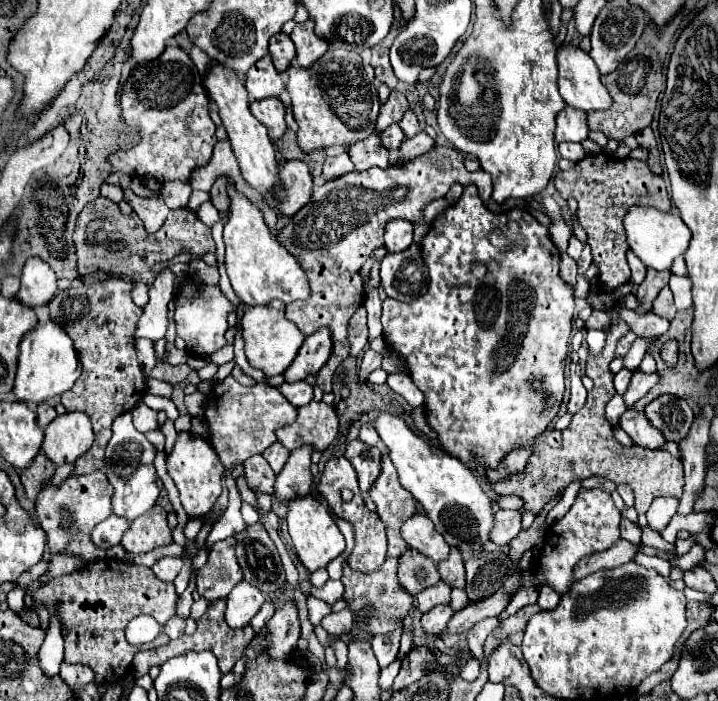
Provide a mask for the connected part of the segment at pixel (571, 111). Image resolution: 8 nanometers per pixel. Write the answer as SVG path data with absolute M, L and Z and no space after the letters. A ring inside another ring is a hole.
M566 106L556 116L556 142L584 142L588 138L588 118L586 112Z

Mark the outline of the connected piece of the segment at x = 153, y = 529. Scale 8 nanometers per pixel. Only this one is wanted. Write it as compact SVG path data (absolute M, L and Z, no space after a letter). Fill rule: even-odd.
M160 504L152 506L146 514L136 518L122 538L126 552L134 556L152 552L154 548L168 544L172 544L172 532L166 522L166 510Z

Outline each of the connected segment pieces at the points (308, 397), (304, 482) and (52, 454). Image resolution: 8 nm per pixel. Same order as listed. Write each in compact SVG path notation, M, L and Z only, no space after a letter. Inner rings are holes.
M306 380L294 382L294 384L284 382L282 386L278 386L278 390L280 390L280 394L284 394L284 398L286 398L290 404L294 404L296 408L306 406L306 404L312 402L312 386L310 386Z
M310 444L300 446L294 450L284 466L284 470L276 476L274 492L280 500L288 502L296 496L306 496L312 488L312 472L310 472L310 458L314 454L314 448Z
M66 412L56 416L44 430L44 454L56 462L76 462L94 444L90 418L84 412Z

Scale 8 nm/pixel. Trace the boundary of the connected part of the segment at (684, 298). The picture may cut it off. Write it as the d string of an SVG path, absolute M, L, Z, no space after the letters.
M676 276L670 278L670 290L674 294L674 303L678 310L692 306L692 282L688 276Z

